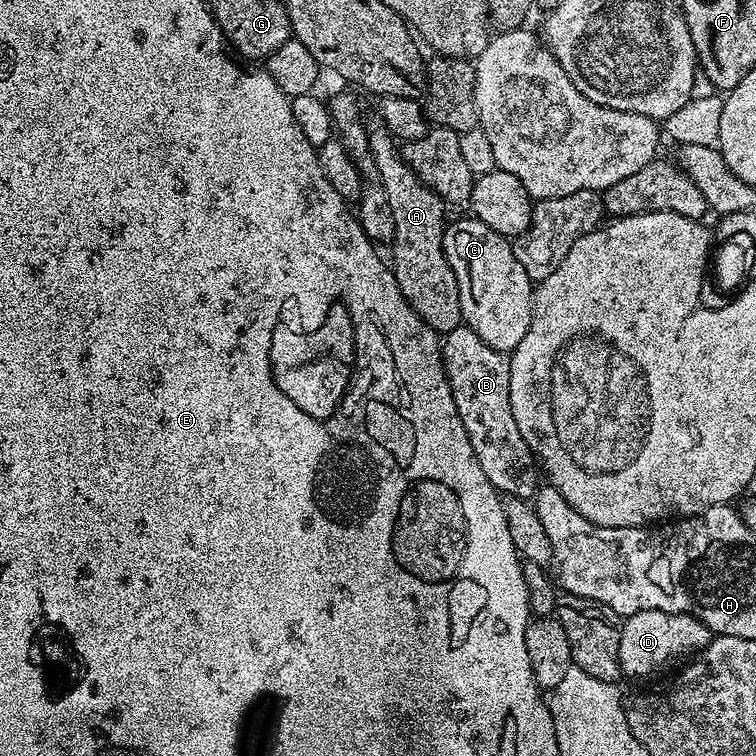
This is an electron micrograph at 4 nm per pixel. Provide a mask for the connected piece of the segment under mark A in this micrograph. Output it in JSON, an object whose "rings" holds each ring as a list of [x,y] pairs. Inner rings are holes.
{"rings":[[[384,126],[368,132],[368,151],[378,166],[378,174],[386,194],[390,198],[390,211],[394,213],[394,238],[390,245],[390,267],[396,276],[398,290],[408,305],[434,329],[437,334],[454,330],[460,319],[458,278],[444,257],[445,201],[437,192],[432,192],[414,174],[407,164],[392,133]]]}

